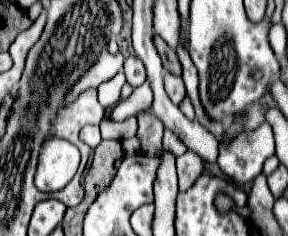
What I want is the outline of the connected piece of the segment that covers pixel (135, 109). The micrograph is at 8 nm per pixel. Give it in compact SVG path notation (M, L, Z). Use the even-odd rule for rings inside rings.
M144 82L142 86L134 88L134 92L122 100L120 104L114 106L114 120L126 120L130 116L138 116L142 112L150 112L150 106L152 106L152 92L150 92L150 86L148 82Z

